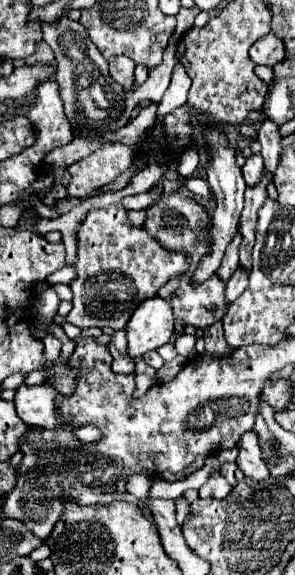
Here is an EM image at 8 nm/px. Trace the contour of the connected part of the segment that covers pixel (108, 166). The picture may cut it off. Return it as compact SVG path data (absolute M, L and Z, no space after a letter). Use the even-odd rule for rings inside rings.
M116 142L102 146L102 150L94 152L90 158L68 166L68 172L72 176L68 182L70 196L84 198L96 188L106 188L132 166L134 156L136 152L130 146Z

